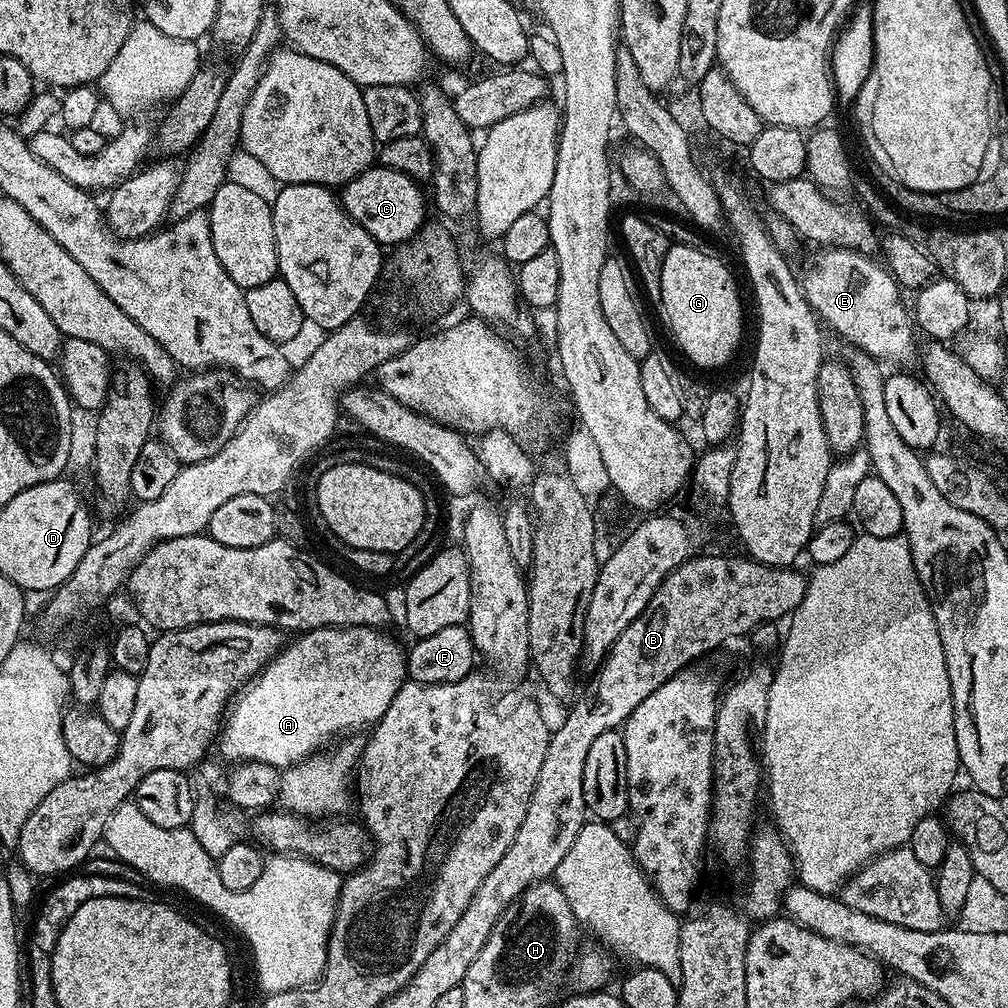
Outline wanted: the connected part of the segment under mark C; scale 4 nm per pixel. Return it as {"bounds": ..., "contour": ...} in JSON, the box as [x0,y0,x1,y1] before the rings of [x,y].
{"bounds":[338,166,426,246],"contour":[[[373,166],[362,174],[358,174],[358,178],[354,178],[348,184],[343,185],[339,189],[338,199],[340,205],[346,210],[346,214],[350,214],[350,218],[354,218],[354,222],[358,222],[358,226],[367,230],[379,244],[382,246],[388,246],[388,244],[399,246],[408,243],[421,228],[425,227],[424,196],[426,200],[426,192],[425,189],[423,192],[420,188],[423,187],[411,176],[383,166]]]}

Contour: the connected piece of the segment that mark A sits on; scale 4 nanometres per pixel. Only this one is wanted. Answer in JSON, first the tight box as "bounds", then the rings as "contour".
{"bounds":[218,626,408,770],"contour":[[[366,626],[314,628],[297,635],[300,637],[293,644],[285,643],[259,676],[241,688],[231,701],[218,737],[221,754],[231,762],[253,760],[283,770],[327,749],[337,738],[356,734],[352,732],[367,724],[379,725],[382,714],[394,702],[394,694],[408,680],[405,649],[384,634]]]}

